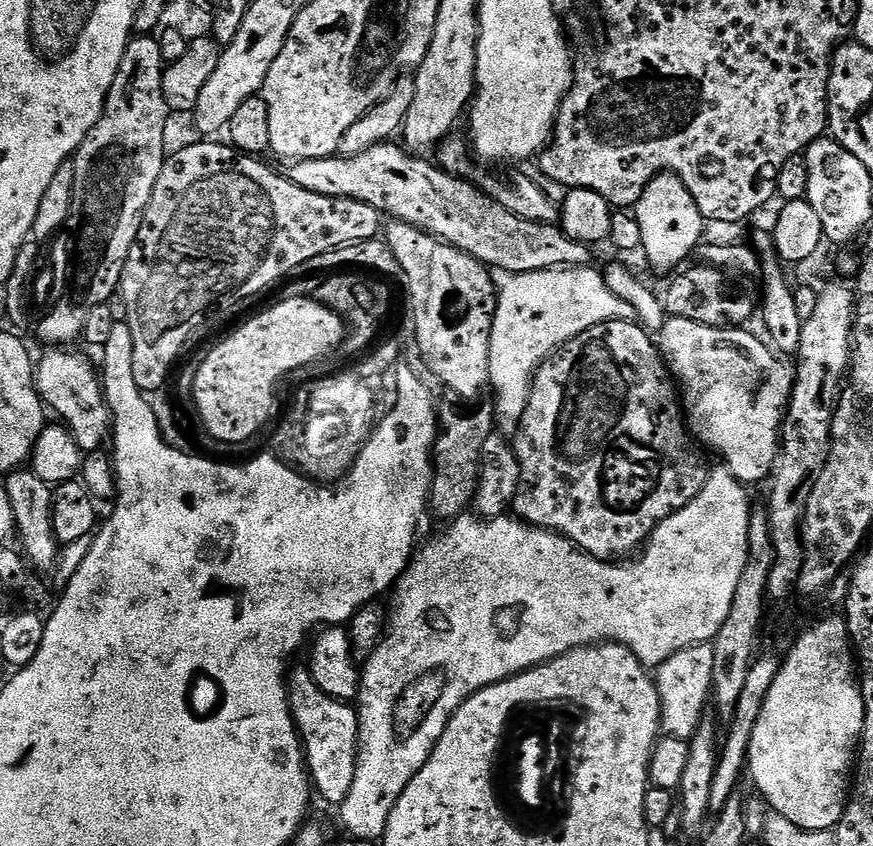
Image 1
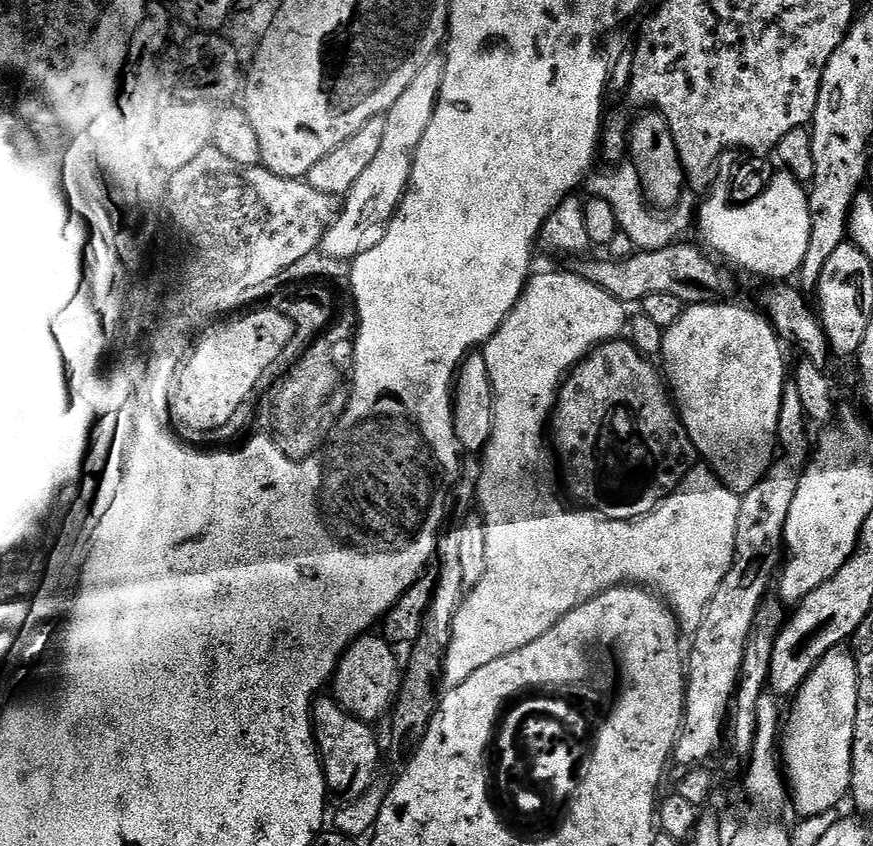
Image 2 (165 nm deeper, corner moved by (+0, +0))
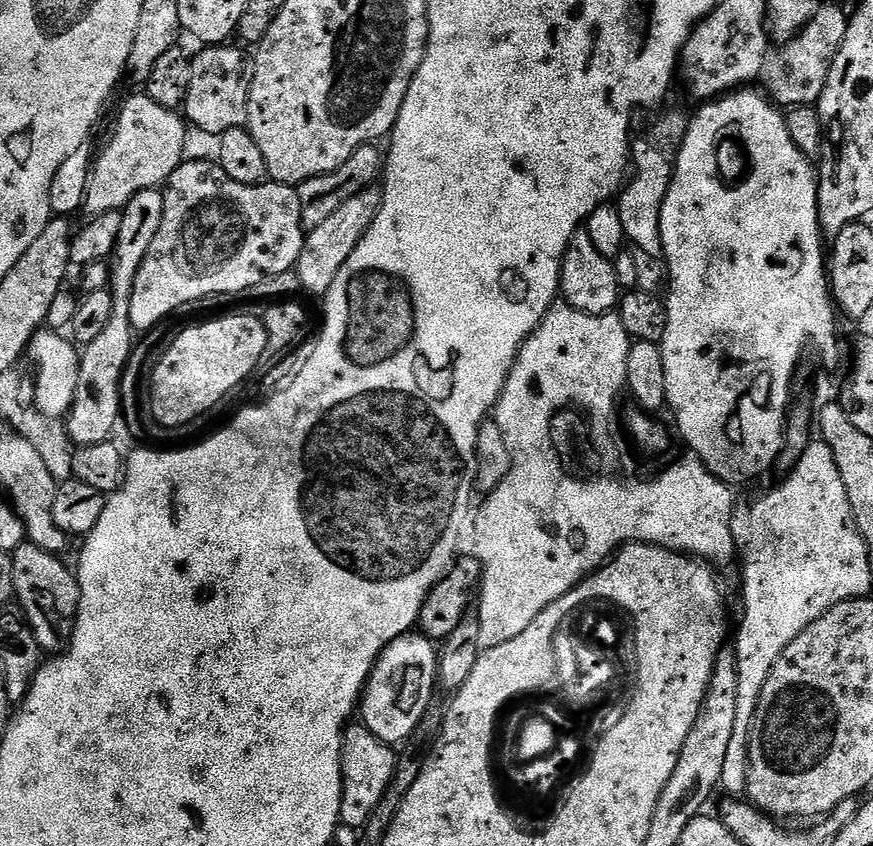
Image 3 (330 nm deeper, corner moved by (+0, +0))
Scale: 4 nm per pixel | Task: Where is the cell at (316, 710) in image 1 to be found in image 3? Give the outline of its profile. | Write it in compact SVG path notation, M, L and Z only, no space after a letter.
M352 722L345 727L340 751L340 777L344 794L340 801L340 824L363 829L364 823L382 802L386 790L396 773L397 753L393 745L382 742L362 722Z

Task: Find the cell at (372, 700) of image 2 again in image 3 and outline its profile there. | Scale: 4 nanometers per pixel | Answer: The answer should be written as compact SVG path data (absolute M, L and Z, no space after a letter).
M419 634L399 636L384 647L358 705L359 719L382 742L400 746L414 734L422 714L433 703L432 691L438 688L437 663L437 645Z

